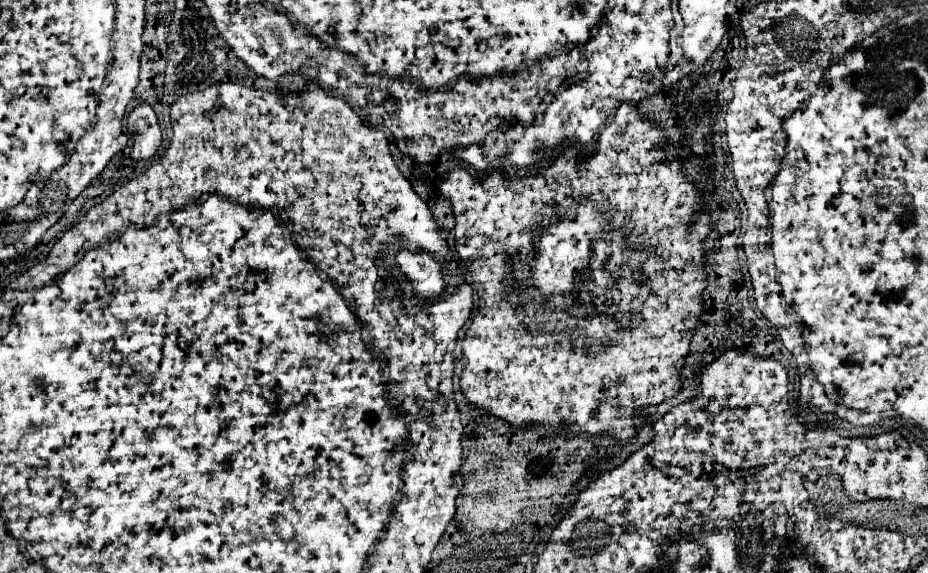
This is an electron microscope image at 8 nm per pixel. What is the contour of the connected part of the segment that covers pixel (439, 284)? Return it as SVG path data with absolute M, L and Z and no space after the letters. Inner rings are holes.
M399 250L397 264L401 272L411 280L417 300L437 298L443 292L445 282L441 276L441 264L431 254L413 254L409 250Z

